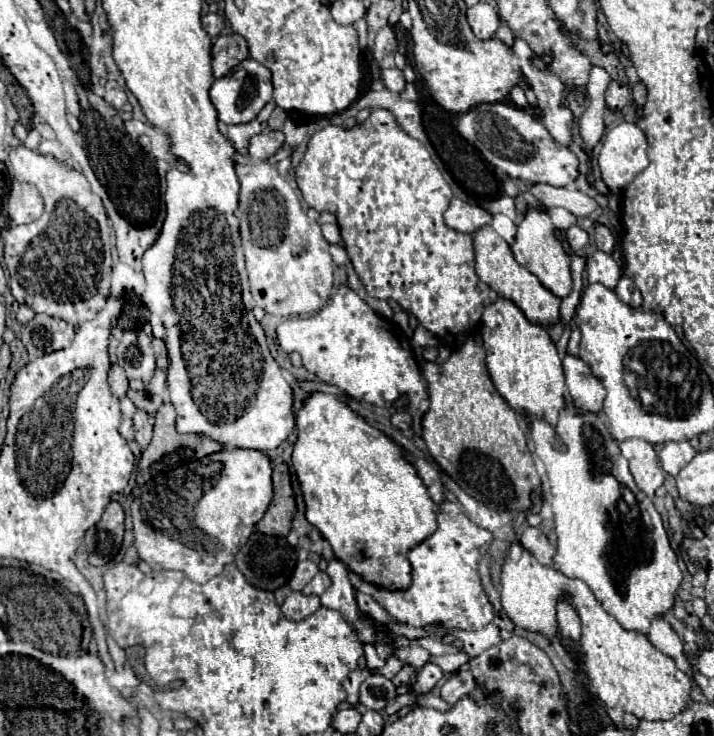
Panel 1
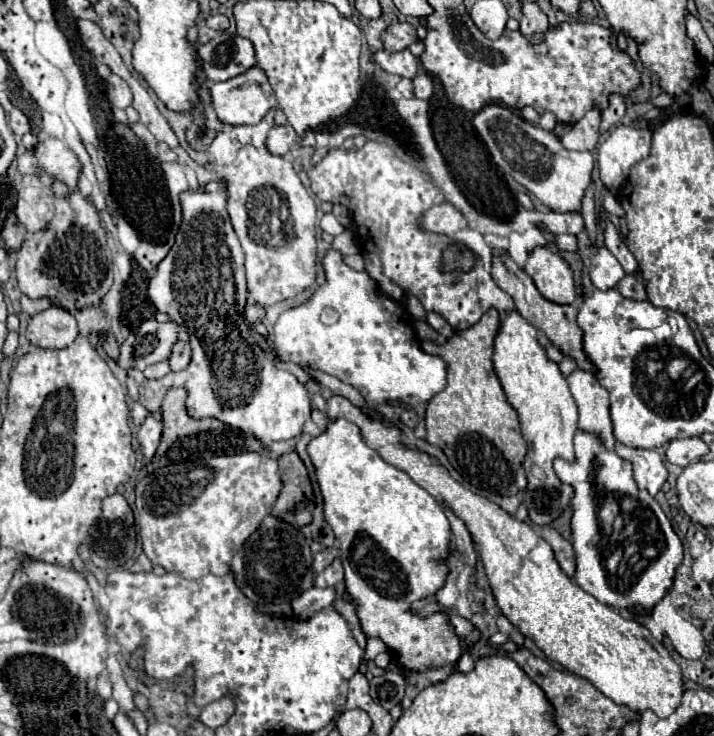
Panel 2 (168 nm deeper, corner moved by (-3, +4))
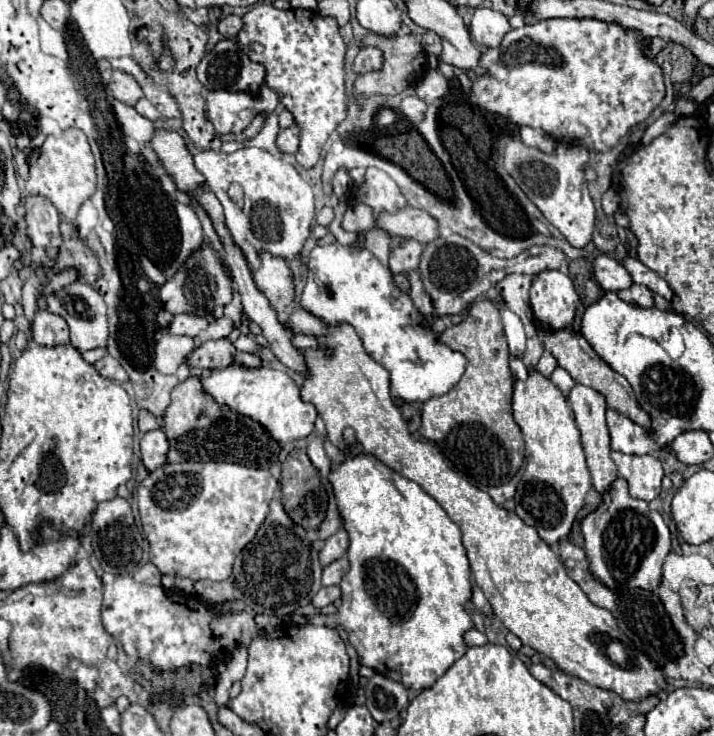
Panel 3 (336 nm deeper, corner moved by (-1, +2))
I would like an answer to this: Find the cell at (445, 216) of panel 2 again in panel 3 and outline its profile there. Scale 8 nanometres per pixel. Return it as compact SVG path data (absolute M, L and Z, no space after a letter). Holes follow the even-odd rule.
M402 208L394 214L380 212L376 218L376 228L400 238L414 238L422 244L438 238L438 222L434 222L434 218L430 218L424 210L414 208Z

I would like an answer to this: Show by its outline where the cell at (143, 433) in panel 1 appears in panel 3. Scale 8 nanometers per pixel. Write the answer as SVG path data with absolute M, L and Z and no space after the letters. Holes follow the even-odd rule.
M152 430L152 432L146 432L142 436L140 450L142 450L144 466L152 472L152 470L166 464L170 444L168 444L168 438L166 438L166 434L162 430Z

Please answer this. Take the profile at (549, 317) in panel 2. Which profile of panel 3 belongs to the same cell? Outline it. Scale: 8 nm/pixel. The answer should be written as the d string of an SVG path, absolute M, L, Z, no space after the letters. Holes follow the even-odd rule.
M544 330L544 346L546 350L558 360L558 364L578 382L578 384L584 384L584 386L590 386L594 388L596 392L600 392L604 398L606 398L606 406L624 414L626 418L630 418L632 422L636 422L638 426L642 426L644 430L650 430L650 416L640 408L636 396L634 396L634 390L630 386L630 382L614 372L594 350L592 346L586 342L586 338L582 334L576 334L572 330L558 330L558 332L546 332Z

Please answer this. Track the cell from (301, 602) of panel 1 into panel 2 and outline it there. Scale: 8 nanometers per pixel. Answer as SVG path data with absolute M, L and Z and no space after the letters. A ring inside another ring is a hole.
M314 586L310 590L304 590L300 596L292 600L292 612L304 620L308 616L314 616L322 608L330 606L334 600L336 600L334 588L316 588Z

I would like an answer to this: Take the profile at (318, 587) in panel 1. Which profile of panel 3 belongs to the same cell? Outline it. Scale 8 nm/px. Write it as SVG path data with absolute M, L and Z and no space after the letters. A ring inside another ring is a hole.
M342 556L342 558L334 560L332 564L328 564L328 566L324 568L322 584L324 584L324 586L340 584L340 580L342 580L342 576L348 572L348 568L350 568L350 564L348 564L348 558L346 558L346 556Z

